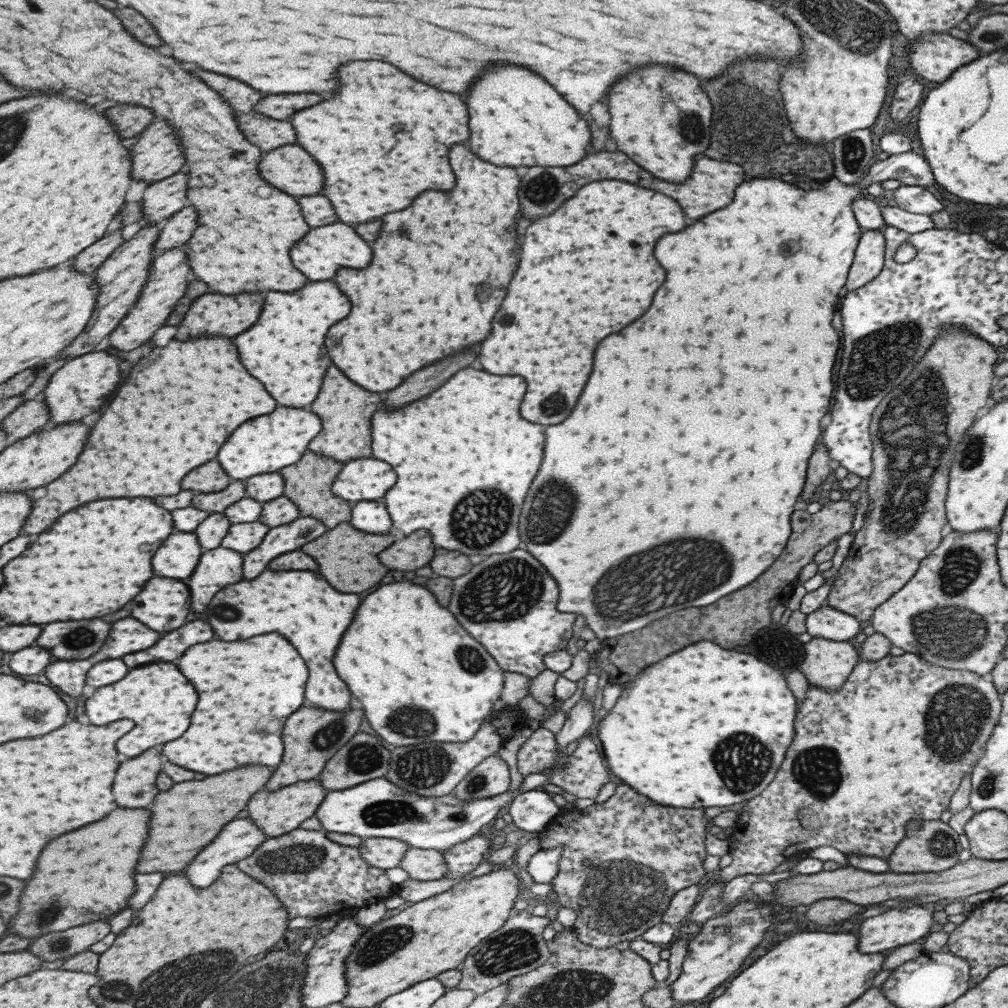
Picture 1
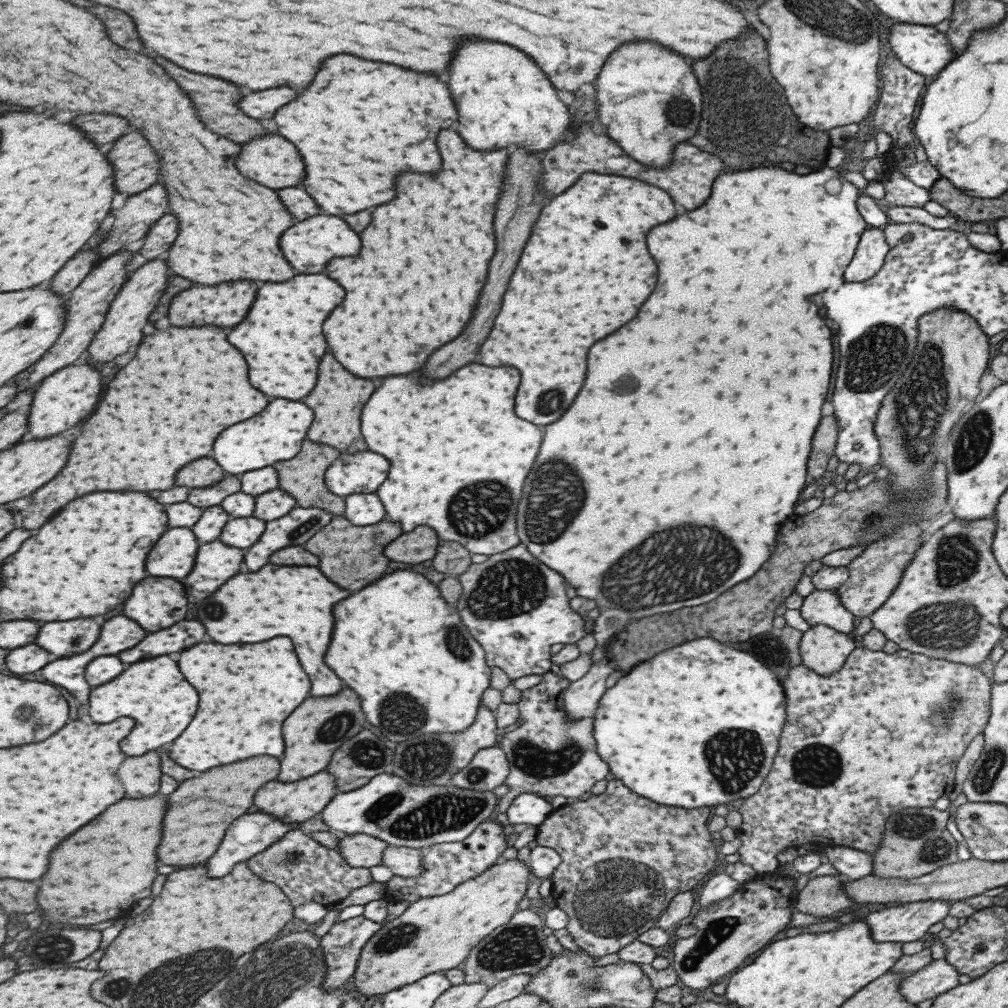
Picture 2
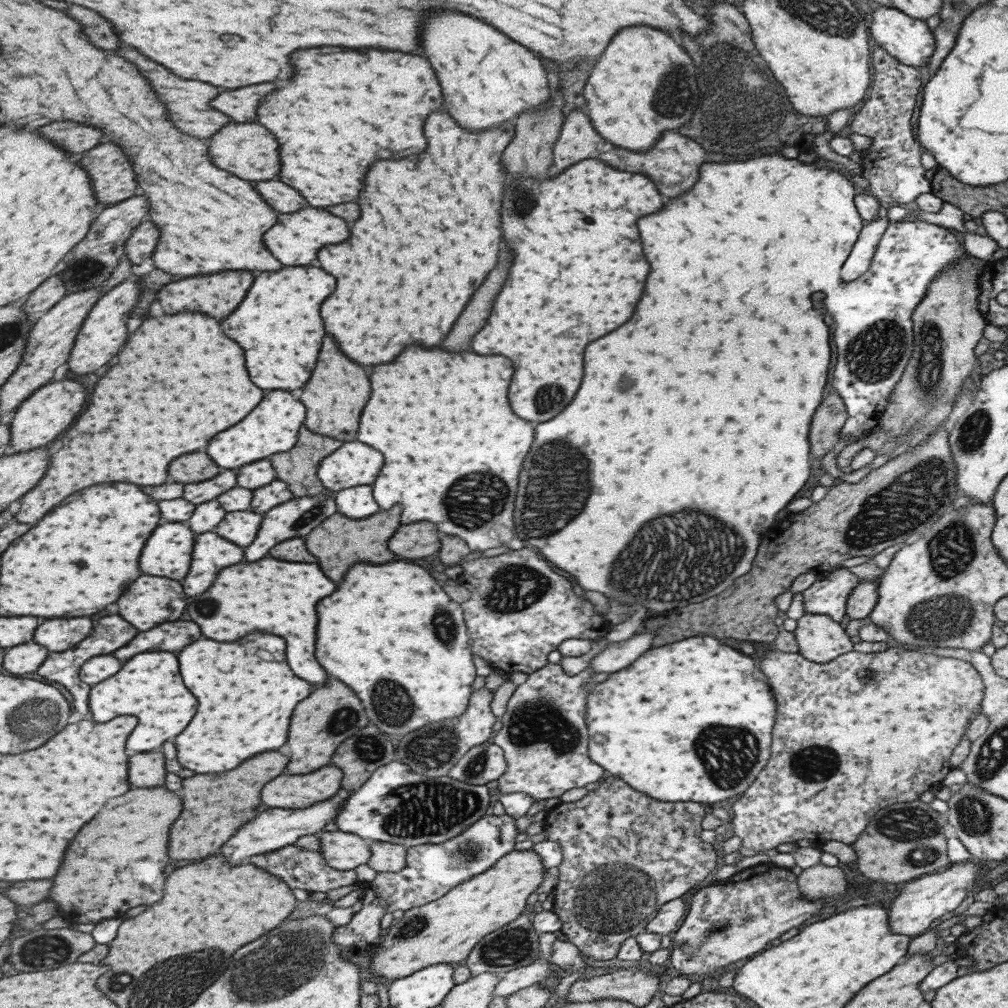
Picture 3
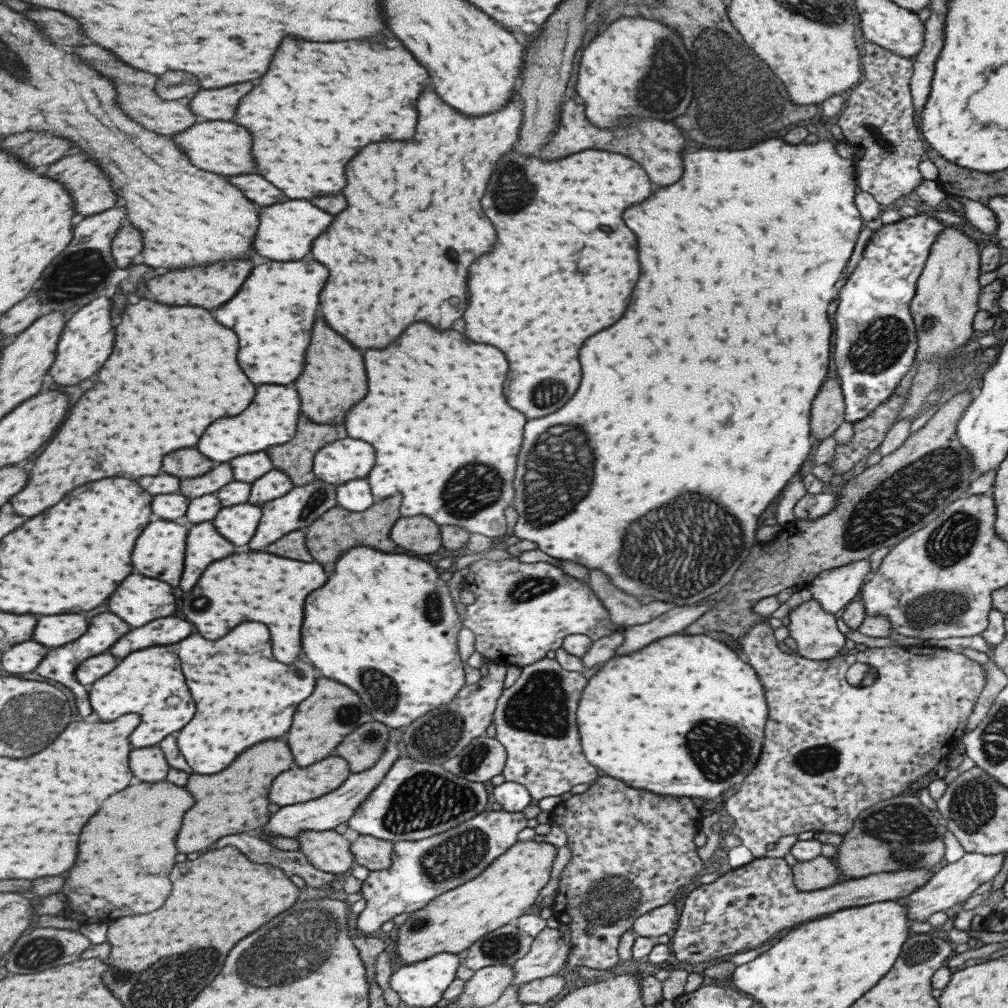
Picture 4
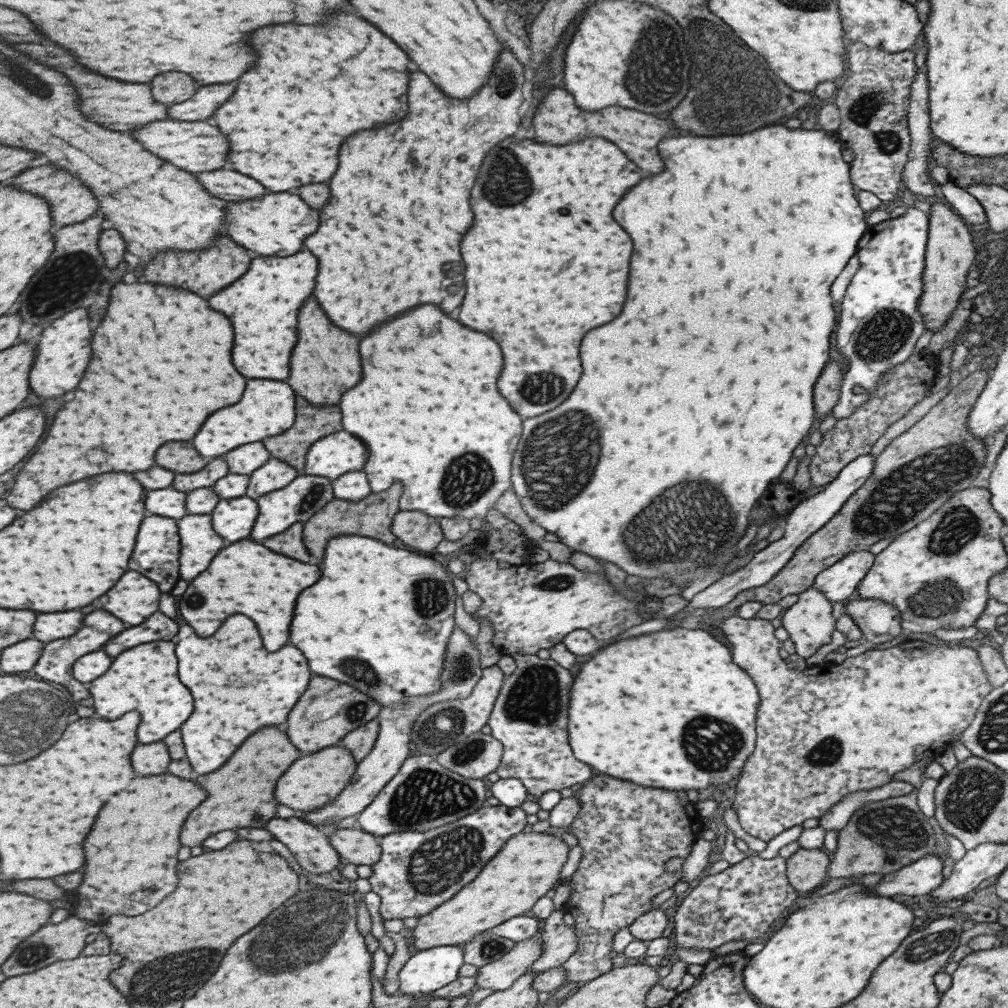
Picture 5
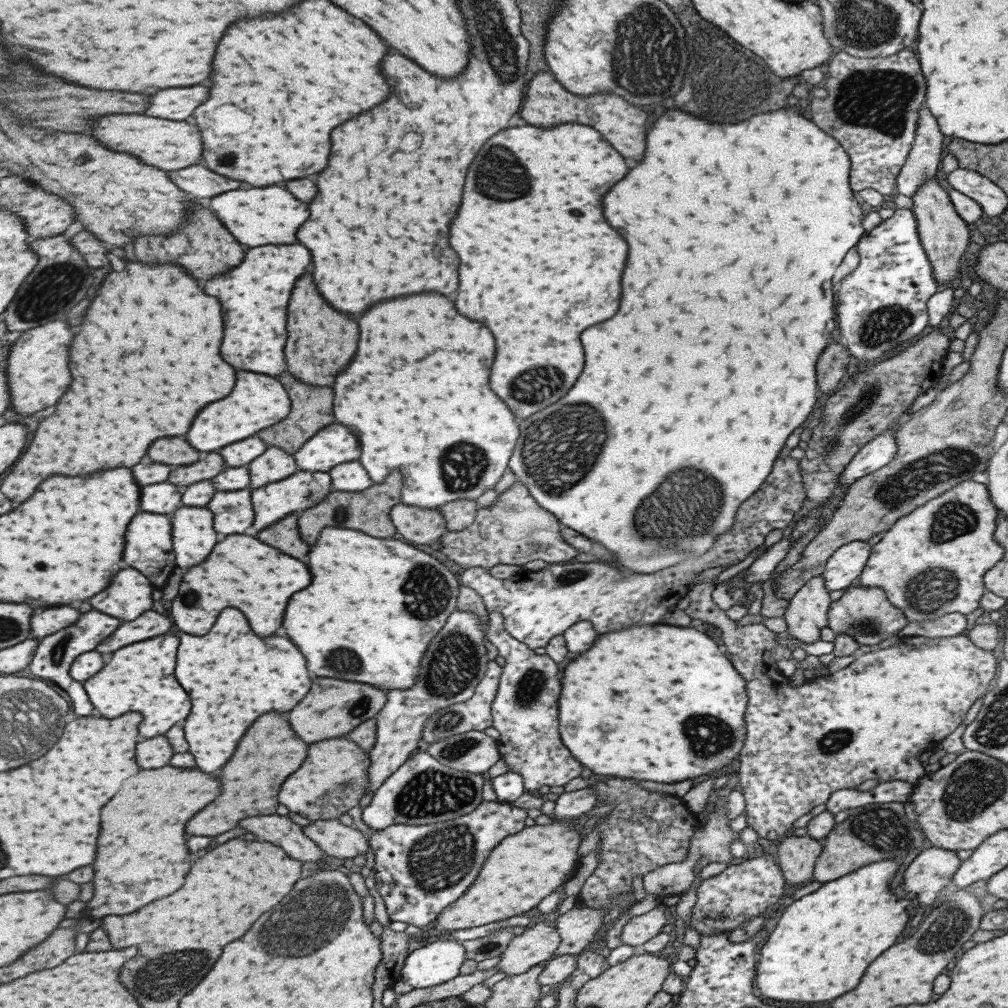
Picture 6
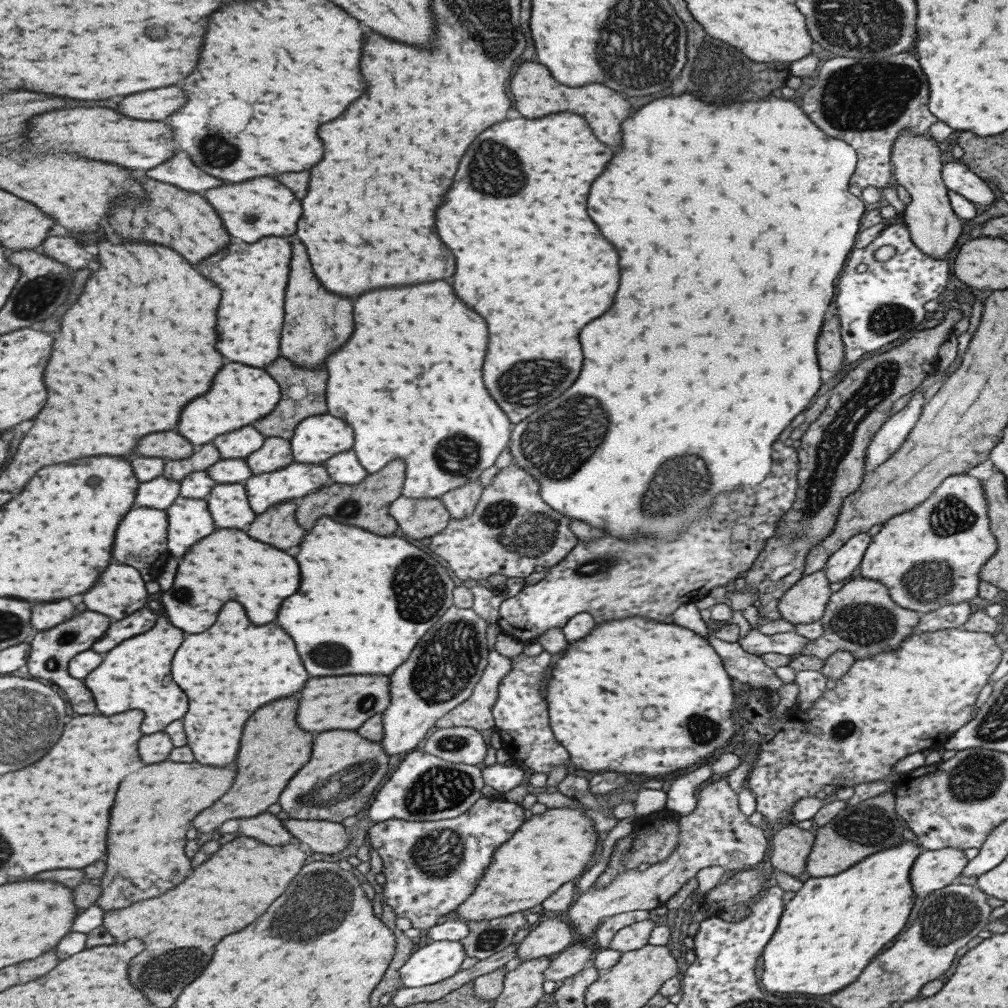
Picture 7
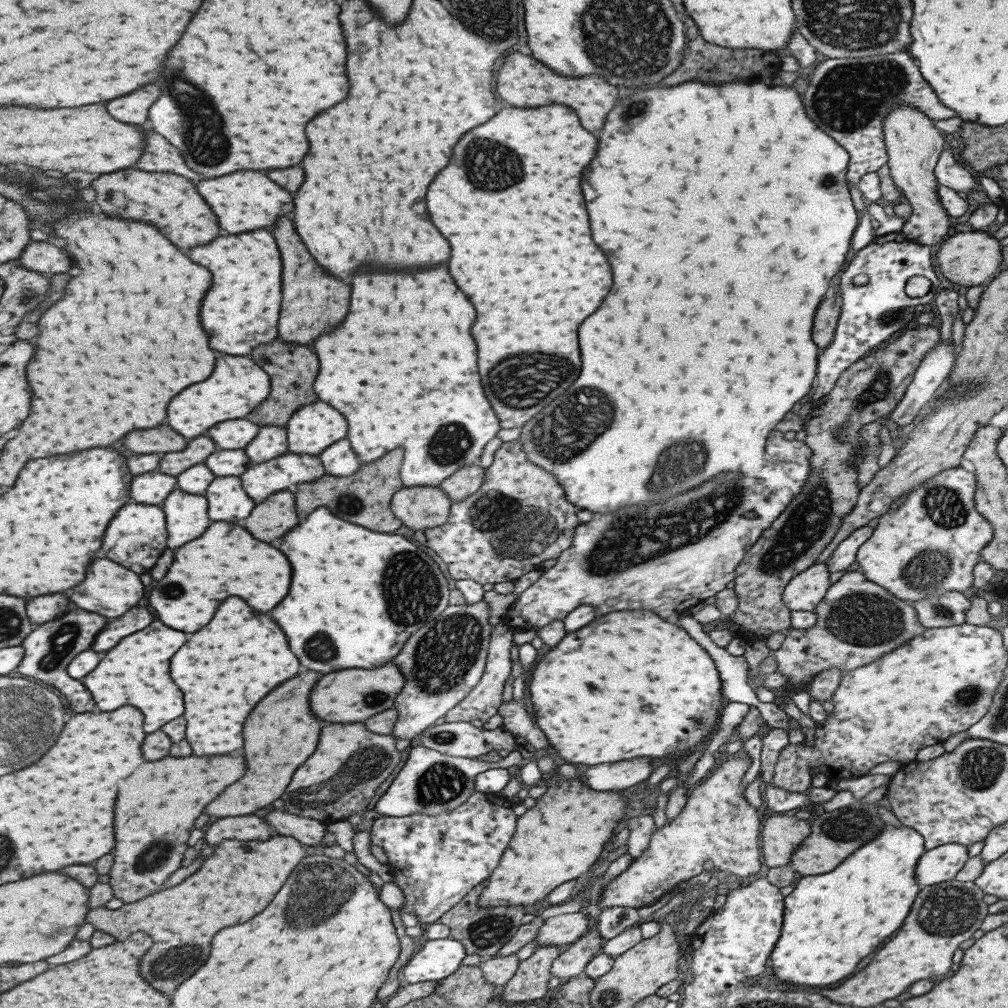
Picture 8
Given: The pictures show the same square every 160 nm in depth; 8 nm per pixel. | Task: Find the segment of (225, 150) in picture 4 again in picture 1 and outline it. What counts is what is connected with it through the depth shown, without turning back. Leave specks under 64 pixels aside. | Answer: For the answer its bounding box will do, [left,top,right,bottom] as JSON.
[257,144,323,196]

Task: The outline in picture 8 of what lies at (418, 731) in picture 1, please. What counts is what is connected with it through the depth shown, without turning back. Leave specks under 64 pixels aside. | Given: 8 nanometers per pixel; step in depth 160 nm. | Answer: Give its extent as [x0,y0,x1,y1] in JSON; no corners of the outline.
[269,507,449,674]

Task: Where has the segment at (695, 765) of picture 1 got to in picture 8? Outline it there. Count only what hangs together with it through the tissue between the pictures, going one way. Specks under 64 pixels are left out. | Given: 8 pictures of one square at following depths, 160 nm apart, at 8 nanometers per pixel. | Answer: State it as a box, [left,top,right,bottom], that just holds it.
[527,610,725,766]

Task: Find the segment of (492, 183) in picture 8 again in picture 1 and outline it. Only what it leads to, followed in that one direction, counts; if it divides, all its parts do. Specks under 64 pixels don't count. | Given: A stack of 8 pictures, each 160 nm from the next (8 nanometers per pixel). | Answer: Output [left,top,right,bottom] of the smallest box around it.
[479,180,685,424]

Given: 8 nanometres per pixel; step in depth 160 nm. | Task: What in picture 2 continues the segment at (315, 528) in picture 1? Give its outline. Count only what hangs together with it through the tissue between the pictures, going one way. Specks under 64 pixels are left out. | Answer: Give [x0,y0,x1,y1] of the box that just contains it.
[243,505,331,570]

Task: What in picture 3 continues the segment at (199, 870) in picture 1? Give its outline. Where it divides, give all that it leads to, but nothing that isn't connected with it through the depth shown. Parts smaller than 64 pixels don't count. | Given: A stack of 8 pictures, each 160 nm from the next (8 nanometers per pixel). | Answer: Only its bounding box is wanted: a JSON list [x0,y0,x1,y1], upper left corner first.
[221,788,350,866]

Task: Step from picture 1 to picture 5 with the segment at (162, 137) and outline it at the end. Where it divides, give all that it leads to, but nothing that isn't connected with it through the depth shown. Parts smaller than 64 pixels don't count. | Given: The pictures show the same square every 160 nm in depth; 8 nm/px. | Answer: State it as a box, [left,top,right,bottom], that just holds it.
[7,164,97,226]

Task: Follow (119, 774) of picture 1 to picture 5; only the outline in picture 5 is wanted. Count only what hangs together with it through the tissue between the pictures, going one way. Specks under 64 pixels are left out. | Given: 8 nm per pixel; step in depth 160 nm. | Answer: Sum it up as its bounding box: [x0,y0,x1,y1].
[131,742,169,776]

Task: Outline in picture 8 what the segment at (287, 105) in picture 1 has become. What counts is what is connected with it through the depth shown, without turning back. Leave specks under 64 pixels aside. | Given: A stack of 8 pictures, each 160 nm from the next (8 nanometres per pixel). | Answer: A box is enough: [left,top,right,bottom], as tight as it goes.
[105,84,159,125]

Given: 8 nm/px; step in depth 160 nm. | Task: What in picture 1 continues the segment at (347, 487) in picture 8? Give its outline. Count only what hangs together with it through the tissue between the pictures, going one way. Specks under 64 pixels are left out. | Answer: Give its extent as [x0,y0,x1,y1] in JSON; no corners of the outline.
[301,521,397,592]

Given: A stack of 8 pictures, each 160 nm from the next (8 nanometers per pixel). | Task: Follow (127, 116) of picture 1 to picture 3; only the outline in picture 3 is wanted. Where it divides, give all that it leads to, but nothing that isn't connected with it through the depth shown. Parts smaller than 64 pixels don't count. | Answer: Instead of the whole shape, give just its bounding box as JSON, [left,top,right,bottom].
[39,122,105,154]

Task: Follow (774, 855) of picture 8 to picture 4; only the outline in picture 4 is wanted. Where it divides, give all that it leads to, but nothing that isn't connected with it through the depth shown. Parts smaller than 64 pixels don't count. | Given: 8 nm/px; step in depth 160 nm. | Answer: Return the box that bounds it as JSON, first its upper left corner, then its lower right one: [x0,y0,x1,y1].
[790,854,840,892]

